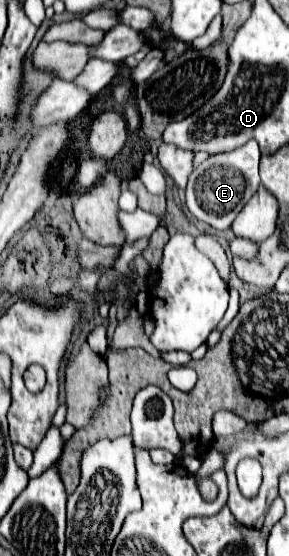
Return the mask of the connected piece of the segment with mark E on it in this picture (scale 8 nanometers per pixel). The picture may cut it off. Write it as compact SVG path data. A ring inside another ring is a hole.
M248 141L246 145L230 151L208 157L204 163L200 163L188 177L186 185L186 207L188 211L208 223L214 229L228 229L240 213L240 209L248 203L248 199L258 191L260 177L258 177L258 161L260 161L260 149L256 141Z

